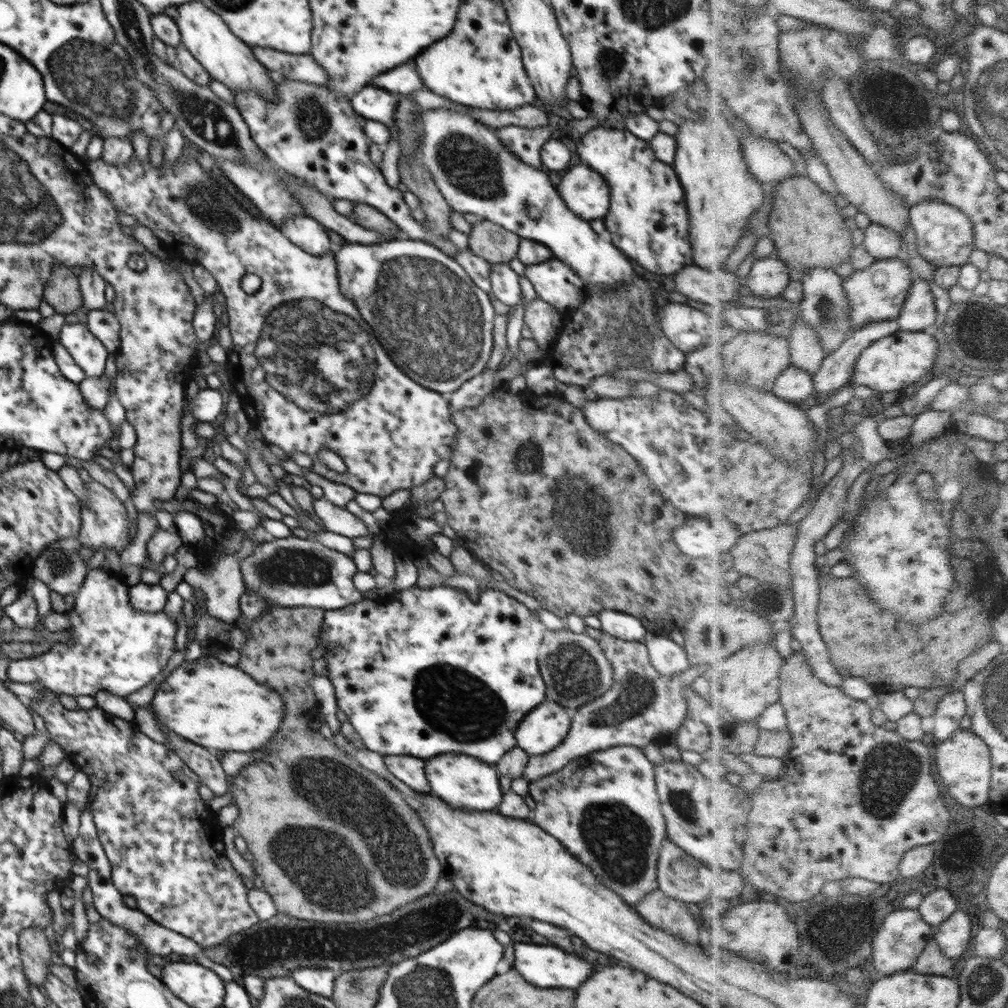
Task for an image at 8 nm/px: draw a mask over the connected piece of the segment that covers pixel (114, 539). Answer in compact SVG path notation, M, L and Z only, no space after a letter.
M78 468L78 473L87 490L87 497L82 499L81 504L79 504L81 529L78 539L81 542L80 546L90 548L92 551L114 550L114 552L120 553L126 550L126 546L131 542L129 537L131 529L125 504L118 499L118 496L112 490L92 479L86 469Z

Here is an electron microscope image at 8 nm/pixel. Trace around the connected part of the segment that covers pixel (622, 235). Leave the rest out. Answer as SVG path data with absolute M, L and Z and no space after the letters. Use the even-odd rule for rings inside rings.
M597 126L575 143L581 163L603 176L610 187L610 209L603 221L612 244L648 270L648 274L676 275L681 269L692 265L693 244L689 231L689 214L684 204L684 190L673 166L658 161L648 141L637 138L625 129Z

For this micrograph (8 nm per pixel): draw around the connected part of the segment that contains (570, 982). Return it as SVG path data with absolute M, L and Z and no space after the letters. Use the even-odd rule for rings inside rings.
M518 942L514 944L514 948L516 948L516 964L513 964L512 968L516 969L522 978L526 978L526 982L538 988L578 988L594 972L594 964L554 946L536 946L536 944Z

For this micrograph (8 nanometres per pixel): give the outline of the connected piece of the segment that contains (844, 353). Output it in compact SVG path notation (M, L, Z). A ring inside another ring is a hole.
M896 319L873 322L854 330L853 337L842 348L826 357L815 376L816 391L832 396L836 390L852 385L861 354L875 342L896 334L900 329L900 321Z

